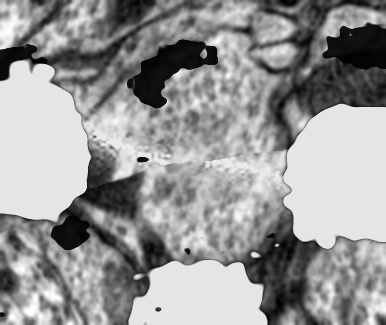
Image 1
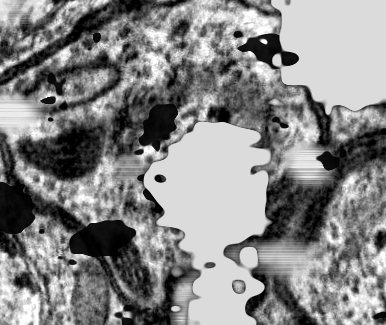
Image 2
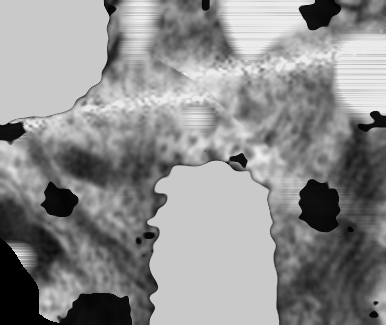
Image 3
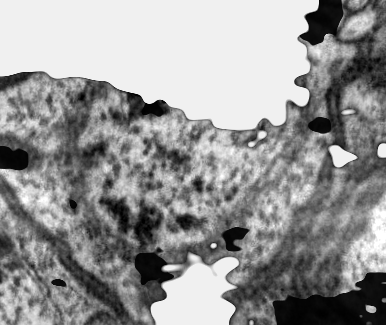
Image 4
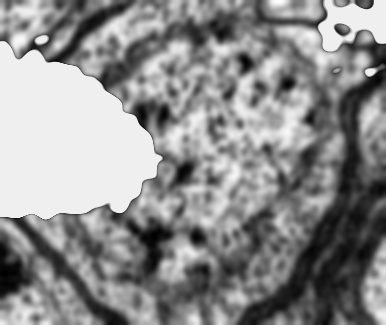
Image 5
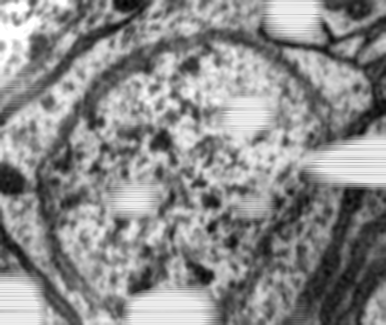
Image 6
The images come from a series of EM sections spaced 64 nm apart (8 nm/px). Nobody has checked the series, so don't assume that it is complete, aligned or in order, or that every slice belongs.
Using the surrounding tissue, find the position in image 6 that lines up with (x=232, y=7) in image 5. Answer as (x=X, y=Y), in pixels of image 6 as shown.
(x=229, y=30)

